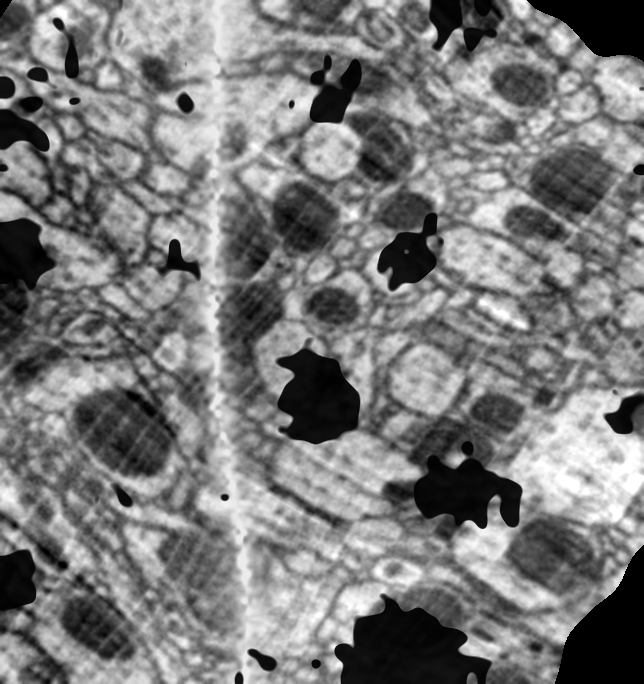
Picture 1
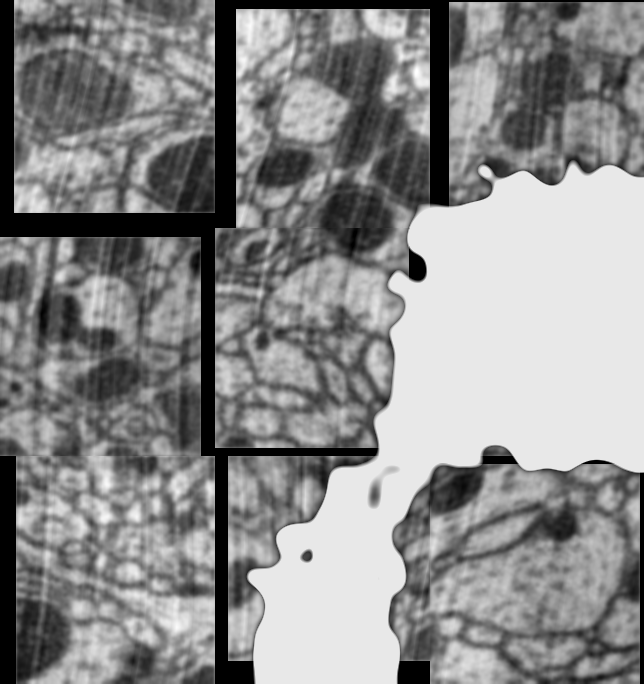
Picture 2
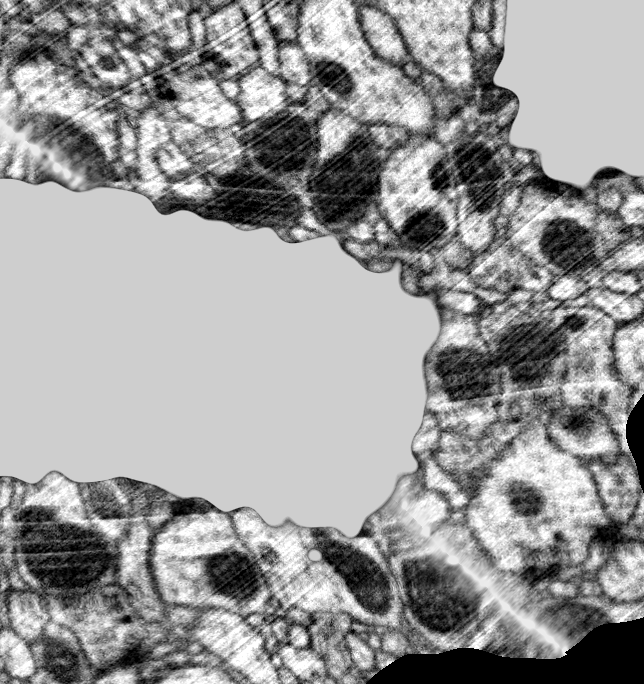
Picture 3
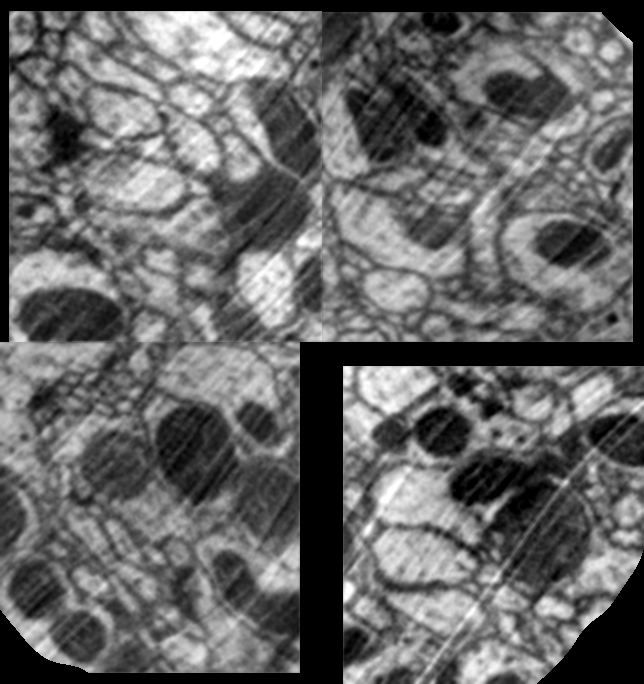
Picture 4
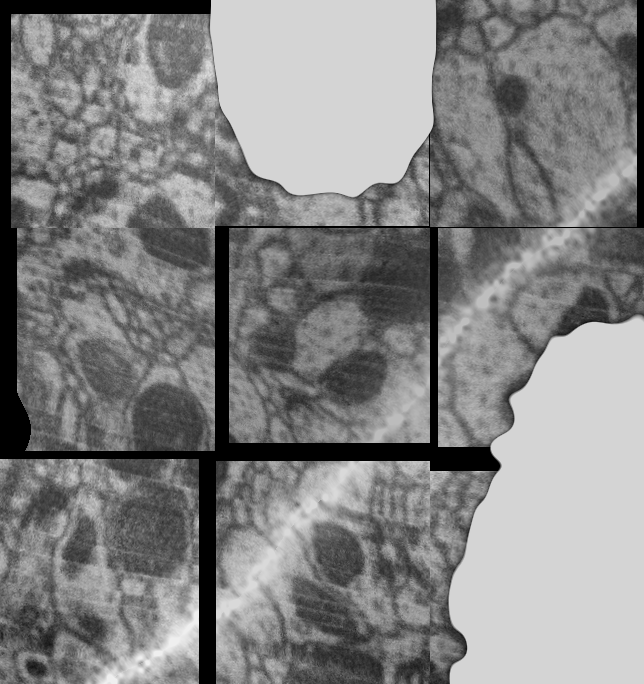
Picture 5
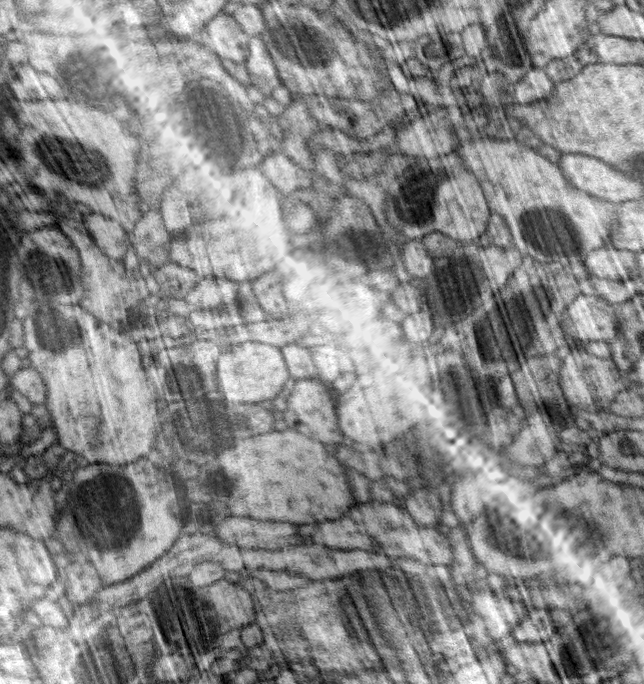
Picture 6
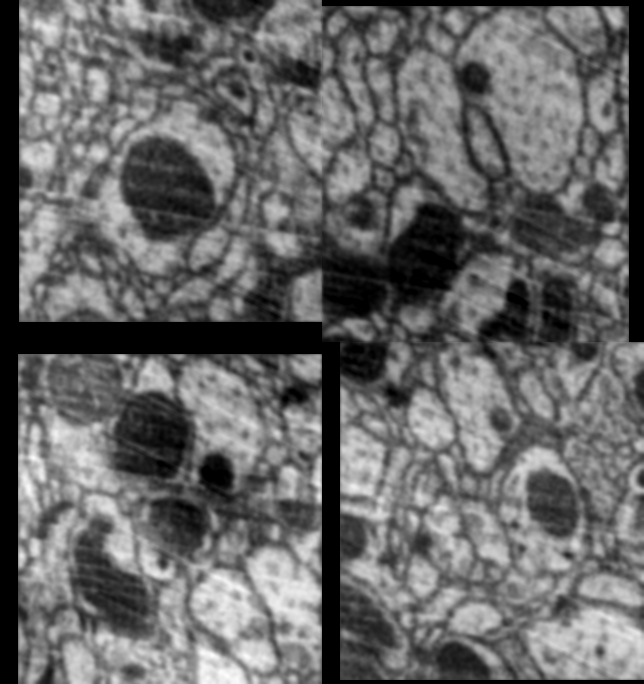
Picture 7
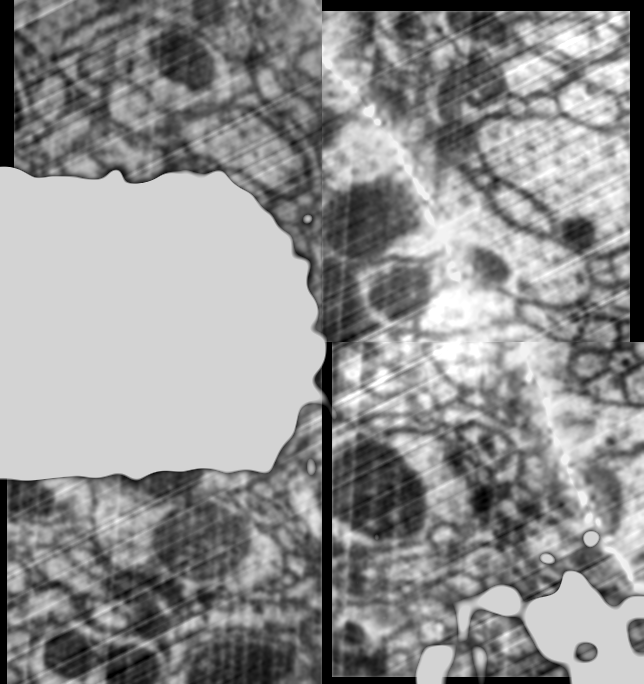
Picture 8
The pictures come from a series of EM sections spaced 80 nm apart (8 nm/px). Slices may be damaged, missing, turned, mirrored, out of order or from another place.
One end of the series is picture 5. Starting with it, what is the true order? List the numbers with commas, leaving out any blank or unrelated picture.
5, 4, 7, 8, 3, 2, 1, 6

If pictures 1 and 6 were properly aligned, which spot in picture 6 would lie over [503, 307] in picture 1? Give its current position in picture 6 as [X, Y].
[209, 288]

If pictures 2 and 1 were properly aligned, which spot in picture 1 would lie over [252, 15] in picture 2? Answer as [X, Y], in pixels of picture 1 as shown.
[304, 475]

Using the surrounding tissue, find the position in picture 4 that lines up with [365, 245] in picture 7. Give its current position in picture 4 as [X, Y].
[255, 175]

